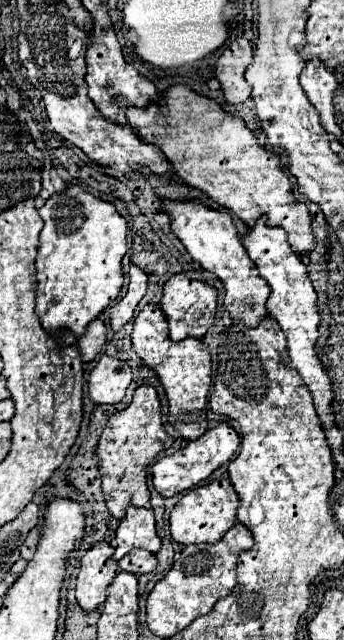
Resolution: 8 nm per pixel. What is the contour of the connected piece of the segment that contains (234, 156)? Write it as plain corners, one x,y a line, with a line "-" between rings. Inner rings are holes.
181,84
167,90
165,104
169,110
165,118
161,118
159,106
155,104
143,110
127,110
127,120
143,142
155,144
189,186
205,192
219,206
231,210
249,228
265,216
267,226
287,230
289,244
297,256
315,250
317,242
311,234
311,214
305,204
293,198
291,180
283,172
279,156
259,146
257,138
239,116
231,116
215,100
203,98

